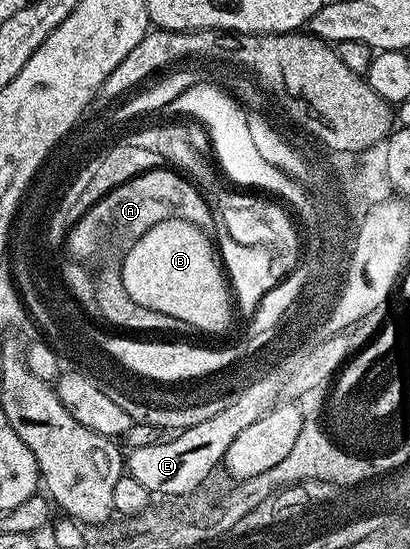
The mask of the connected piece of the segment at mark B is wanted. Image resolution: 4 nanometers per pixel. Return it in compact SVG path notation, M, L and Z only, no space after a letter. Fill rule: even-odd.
M178 219L150 227L126 255L121 267L122 283L134 303L182 319L194 331L220 333L234 318L234 302L213 242L204 237L205 230Z

